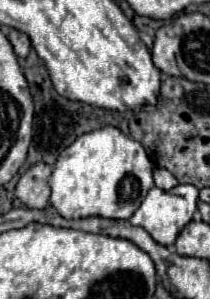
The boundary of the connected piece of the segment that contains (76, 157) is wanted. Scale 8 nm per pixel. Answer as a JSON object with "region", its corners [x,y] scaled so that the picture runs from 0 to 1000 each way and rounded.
{"region":[[[500,418],[376,452],[281,512],[233,585],[233,625],[233,679],[310,732],[386,732],[424,719],[614,732],[729,625],[729,545],[662,472],[586,452],[557,425]]]}

